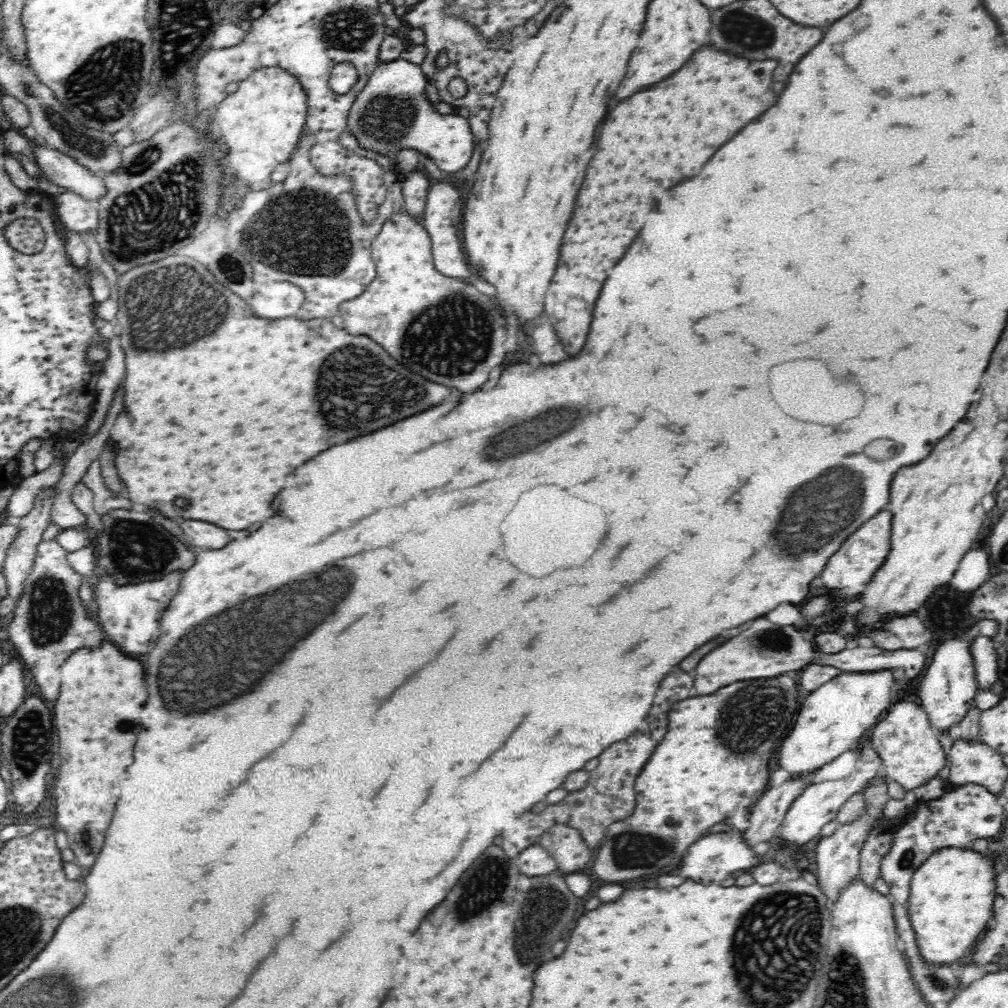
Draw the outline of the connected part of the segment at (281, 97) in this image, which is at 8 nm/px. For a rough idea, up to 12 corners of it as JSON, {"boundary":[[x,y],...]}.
{"boundary":[[280,66],[239,81],[215,126],[240,180],[287,163],[309,92]]}

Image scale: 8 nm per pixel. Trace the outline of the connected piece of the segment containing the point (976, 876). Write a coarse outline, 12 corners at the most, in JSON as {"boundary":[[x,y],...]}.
{"boundary":[[946,847],[914,873],[921,953],[956,962],[994,918],[996,864]]}

